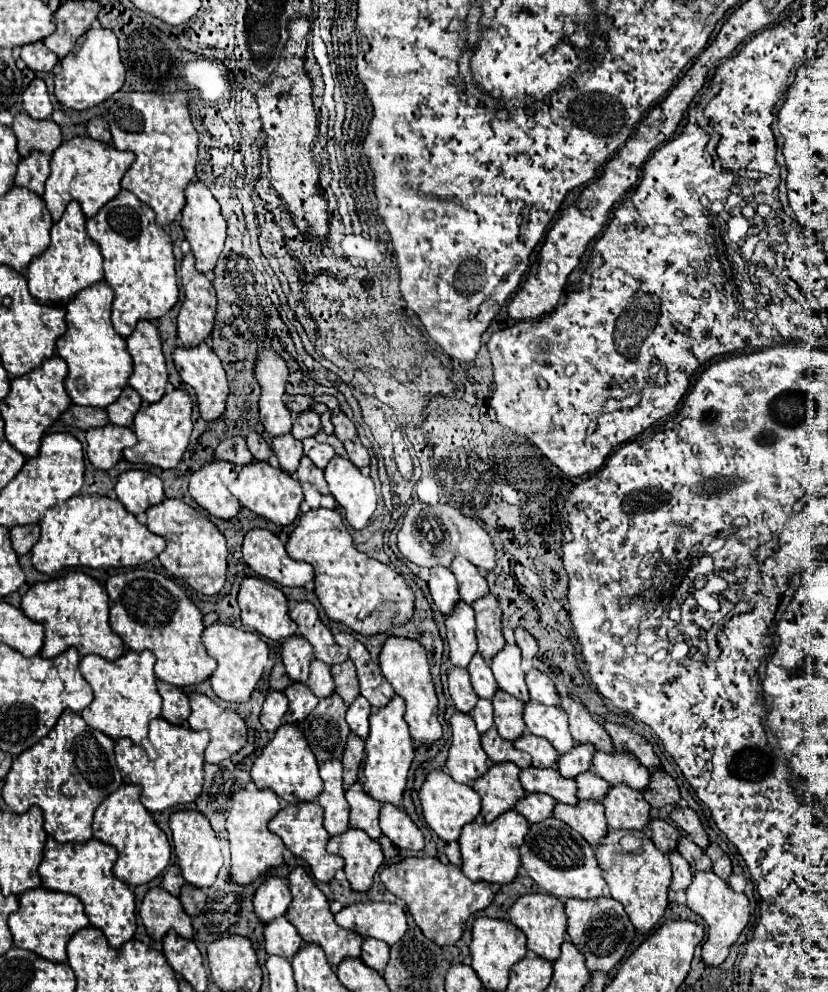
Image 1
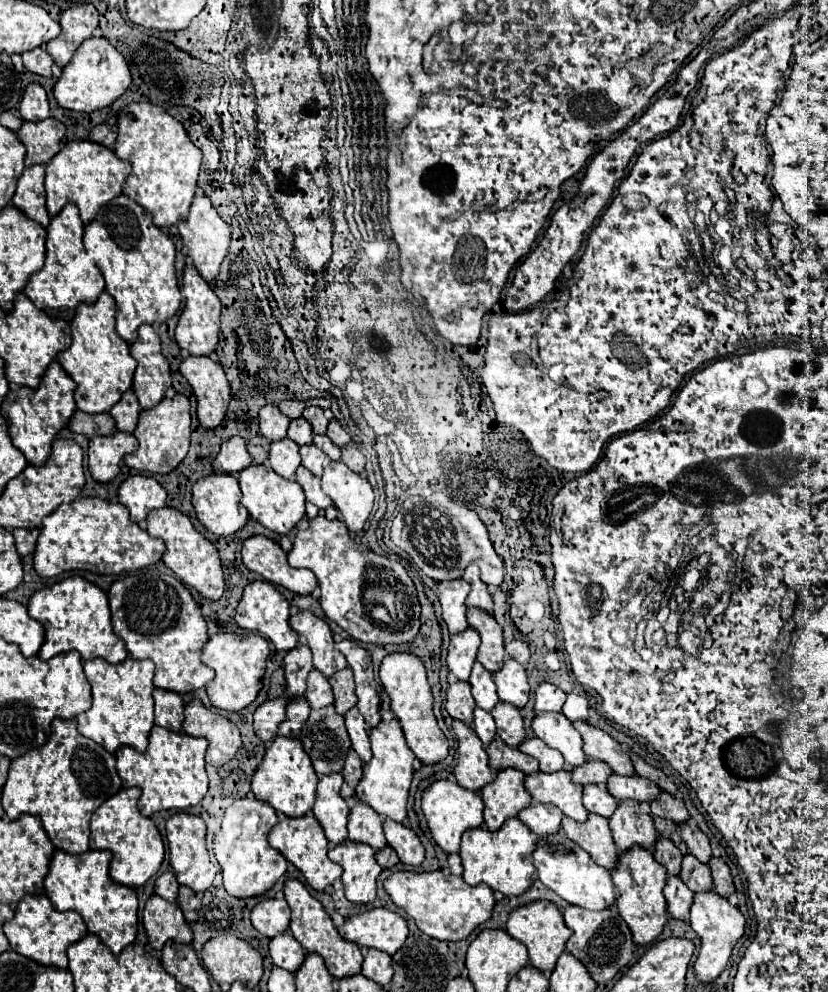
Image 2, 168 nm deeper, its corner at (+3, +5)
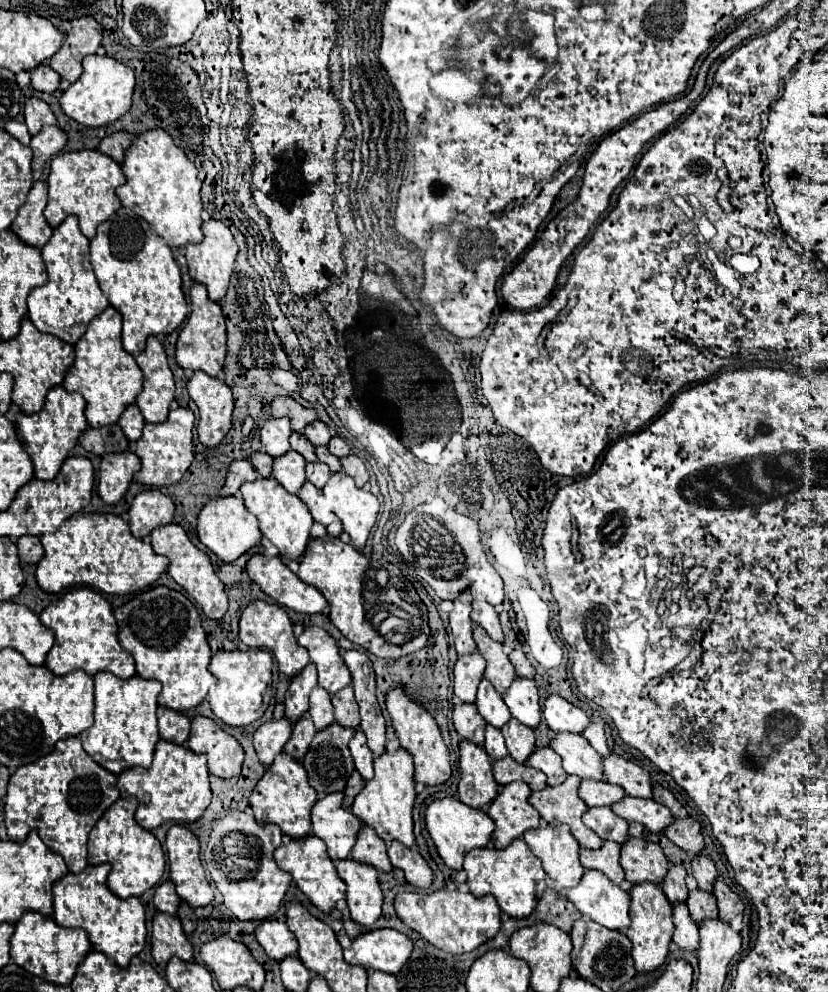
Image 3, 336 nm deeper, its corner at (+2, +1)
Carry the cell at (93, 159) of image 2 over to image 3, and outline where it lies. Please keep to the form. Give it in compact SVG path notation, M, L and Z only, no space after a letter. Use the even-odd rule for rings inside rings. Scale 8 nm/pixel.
M80 150L80 152L66 152L58 154L50 164L50 176L48 176L48 206L44 210L46 222L56 228L60 222L64 222L66 216L74 214L80 220L80 230L86 238L96 236L98 224L102 224L106 218L110 218L118 208L118 196L116 188L126 182L122 168L106 154L98 150Z

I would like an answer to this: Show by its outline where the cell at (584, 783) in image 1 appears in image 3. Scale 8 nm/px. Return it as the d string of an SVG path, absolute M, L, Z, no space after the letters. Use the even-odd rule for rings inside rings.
M598 808L598 810L588 810L582 816L582 822L594 830L602 840L610 840L616 844L626 844L628 840L628 822L622 822L610 808Z

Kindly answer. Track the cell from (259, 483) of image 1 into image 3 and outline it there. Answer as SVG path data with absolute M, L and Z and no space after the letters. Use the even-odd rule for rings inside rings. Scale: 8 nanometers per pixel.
M258 478L258 482L246 482L240 492L246 508L258 518L260 532L280 550L280 556L300 560L308 546L310 528L314 522L306 506L302 506L302 500L298 496L290 496L278 482L274 482L274 478Z

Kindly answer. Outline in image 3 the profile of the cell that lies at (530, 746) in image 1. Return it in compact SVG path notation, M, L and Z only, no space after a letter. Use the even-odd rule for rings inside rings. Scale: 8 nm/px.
M538 748L538 750L534 750L534 754L526 760L526 766L542 770L548 776L548 786L558 786L568 776L562 770L562 762L560 762L558 754L552 748Z

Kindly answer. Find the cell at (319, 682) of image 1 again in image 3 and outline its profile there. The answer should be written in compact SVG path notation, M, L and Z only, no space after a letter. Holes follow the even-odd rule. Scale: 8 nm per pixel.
M316 686L312 690L312 694L310 694L310 710L308 710L308 716L314 722L316 730L324 730L326 726L334 724L330 694L326 694L326 690L322 690L320 686Z

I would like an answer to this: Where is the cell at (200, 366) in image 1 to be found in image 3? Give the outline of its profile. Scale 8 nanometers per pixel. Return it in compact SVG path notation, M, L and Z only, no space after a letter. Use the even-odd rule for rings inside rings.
M194 372L194 376L188 380L188 394L200 412L200 442L206 448L218 446L232 426L234 400L230 388L218 378L210 378L204 372Z

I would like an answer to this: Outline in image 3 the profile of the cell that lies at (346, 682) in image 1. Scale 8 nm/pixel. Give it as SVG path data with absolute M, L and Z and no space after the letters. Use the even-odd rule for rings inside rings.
M346 686L338 694L334 694L332 706L334 706L334 718L340 726L344 728L360 726L360 714L358 714L358 704L356 704L352 686Z

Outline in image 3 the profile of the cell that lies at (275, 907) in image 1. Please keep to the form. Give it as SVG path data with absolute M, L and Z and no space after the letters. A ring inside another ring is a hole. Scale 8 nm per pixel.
M266 920L256 930L256 940L268 954L268 958L282 962L288 956L294 956L298 952L298 942L294 934L290 934L288 926L280 920Z

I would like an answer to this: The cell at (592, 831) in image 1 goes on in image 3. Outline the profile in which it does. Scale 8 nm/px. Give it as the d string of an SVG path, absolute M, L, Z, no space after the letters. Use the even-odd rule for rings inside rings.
M604 842L602 850L580 850L580 862L588 870L600 870L606 874L614 884L624 882L624 870L620 864L620 846L614 842Z

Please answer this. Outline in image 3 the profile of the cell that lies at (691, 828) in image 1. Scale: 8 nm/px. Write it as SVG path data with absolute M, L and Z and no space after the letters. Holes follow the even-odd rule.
M704 856L694 858L694 860L692 860L692 876L696 878L696 884L698 884L700 890L712 894L714 880L716 880L716 876L718 876L716 866L714 866L712 860L706 860Z

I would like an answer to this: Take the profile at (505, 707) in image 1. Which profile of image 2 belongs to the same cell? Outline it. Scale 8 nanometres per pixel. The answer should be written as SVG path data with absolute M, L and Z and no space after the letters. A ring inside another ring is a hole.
M497 702L497 706L491 710L495 724L497 724L497 734L507 746L517 748L525 740L525 728L523 728L523 718L519 708L507 704L507 702Z

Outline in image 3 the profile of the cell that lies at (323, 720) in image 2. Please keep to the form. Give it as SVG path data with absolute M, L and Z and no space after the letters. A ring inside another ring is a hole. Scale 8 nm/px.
M330 724L328 730L320 730L314 736L314 742L310 744L310 750L306 752L306 758L302 760L306 772L308 772L308 782L310 786L318 792L318 796L328 796L332 792L342 792L350 774L354 772L354 762L348 752L348 742L352 740L356 730L346 730L338 724Z

